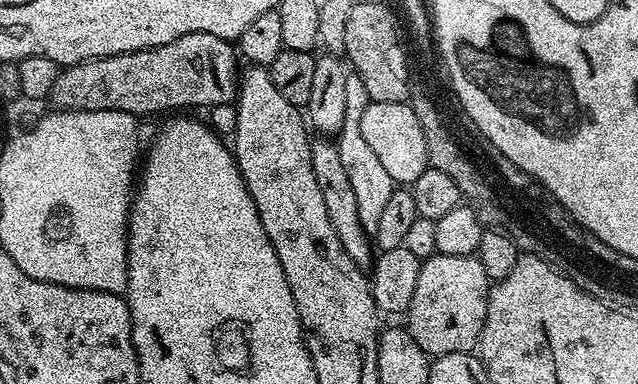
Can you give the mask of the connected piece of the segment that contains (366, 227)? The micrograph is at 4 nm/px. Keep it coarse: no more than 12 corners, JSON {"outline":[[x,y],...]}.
{"outline":[[353,71],[345,79],[345,123],[337,135],[341,163],[357,195],[368,235],[377,231],[397,188],[365,135],[371,102]]}

